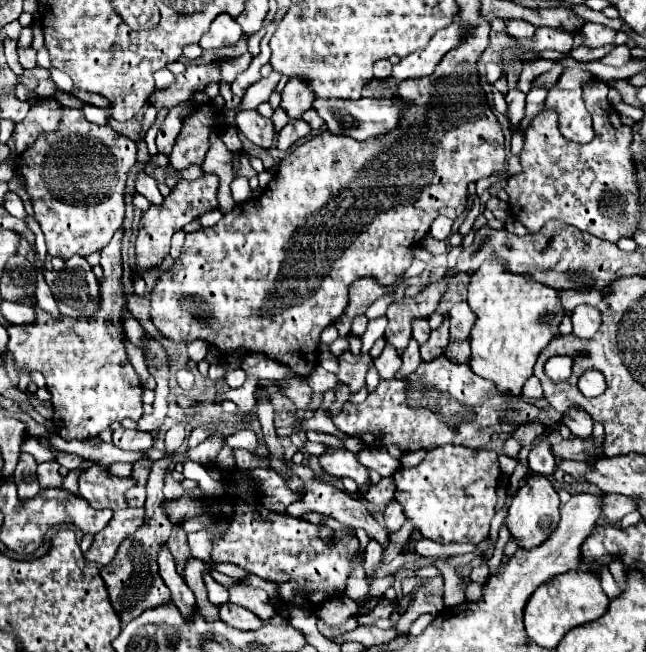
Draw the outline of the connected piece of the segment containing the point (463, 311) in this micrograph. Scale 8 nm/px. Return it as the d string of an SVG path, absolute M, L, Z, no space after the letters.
M466 301L456 303L450 309L450 341L462 341L468 337L474 323L474 313L470 313L470 307Z

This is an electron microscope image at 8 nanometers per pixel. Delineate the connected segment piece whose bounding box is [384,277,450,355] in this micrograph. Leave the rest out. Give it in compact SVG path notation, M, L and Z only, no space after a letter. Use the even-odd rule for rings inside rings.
M444 277L438 283L428 285L416 297L402 297L388 307L388 313L386 313L388 327L386 327L384 339L388 345L396 349L398 355L404 353L404 349L408 347L408 341L412 339L412 317L428 319L436 311L442 295L448 291L448 283L450 279Z

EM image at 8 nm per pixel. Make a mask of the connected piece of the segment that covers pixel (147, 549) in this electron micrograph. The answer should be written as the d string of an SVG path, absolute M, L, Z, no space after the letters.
M184 423L174 425L166 433L166 437L164 437L166 457L154 463L150 479L148 479L148 485L146 485L148 499L146 499L146 505L144 505L146 507L144 525L118 547L118 553L116 553L114 561L100 569L100 575L102 575L104 583L106 583L108 593L110 593L110 601L114 605L114 609L118 611L122 623L128 623L128 621L136 619L142 611L146 611L150 607L164 605L164 603L170 601L170 589L164 585L164 581L160 581L158 563L156 563L160 545L164 545L170 539L170 533L172 533L172 521L164 513L164 493L162 493L162 487L164 487L166 467L170 467L170 455L174 451L178 451L178 449L184 449L184 441L186 441L186 425Z

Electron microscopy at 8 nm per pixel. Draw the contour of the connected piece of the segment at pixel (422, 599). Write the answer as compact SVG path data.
M438 575L412 593L408 609L398 619L398 633L402 633L402 635L408 633L410 623L418 615L422 615L422 613L438 615L442 609L444 609L444 579L442 579L442 575Z

